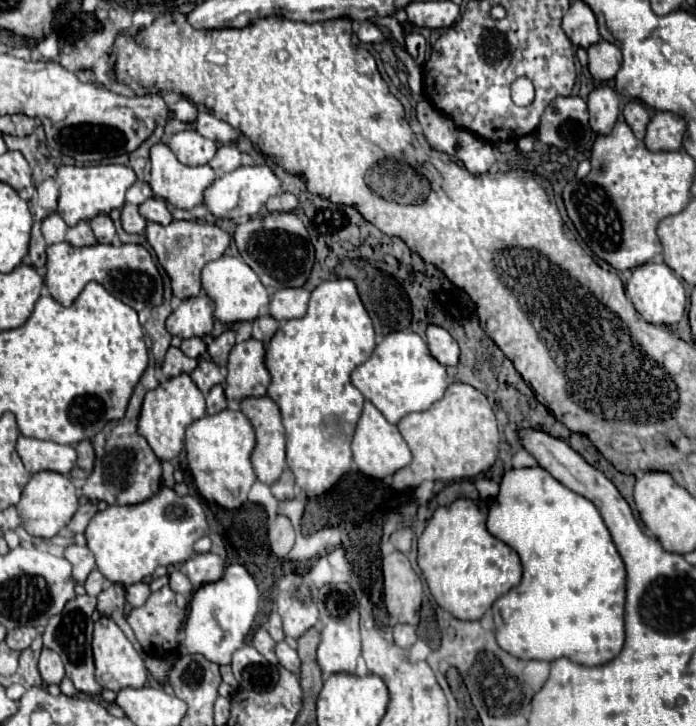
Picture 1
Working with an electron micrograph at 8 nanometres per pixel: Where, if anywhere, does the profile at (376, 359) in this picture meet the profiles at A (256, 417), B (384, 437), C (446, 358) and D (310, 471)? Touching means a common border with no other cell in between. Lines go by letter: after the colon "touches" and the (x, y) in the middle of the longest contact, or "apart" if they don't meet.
A: apart
B: touches (381, 412)
C: touches (434, 356)
D: touches (355, 368)

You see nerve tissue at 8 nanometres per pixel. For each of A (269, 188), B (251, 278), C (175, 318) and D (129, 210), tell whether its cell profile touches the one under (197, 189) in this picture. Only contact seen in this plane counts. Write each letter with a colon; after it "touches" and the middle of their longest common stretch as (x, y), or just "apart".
A: touches (206, 189)
B: apart
C: apart
D: apart

